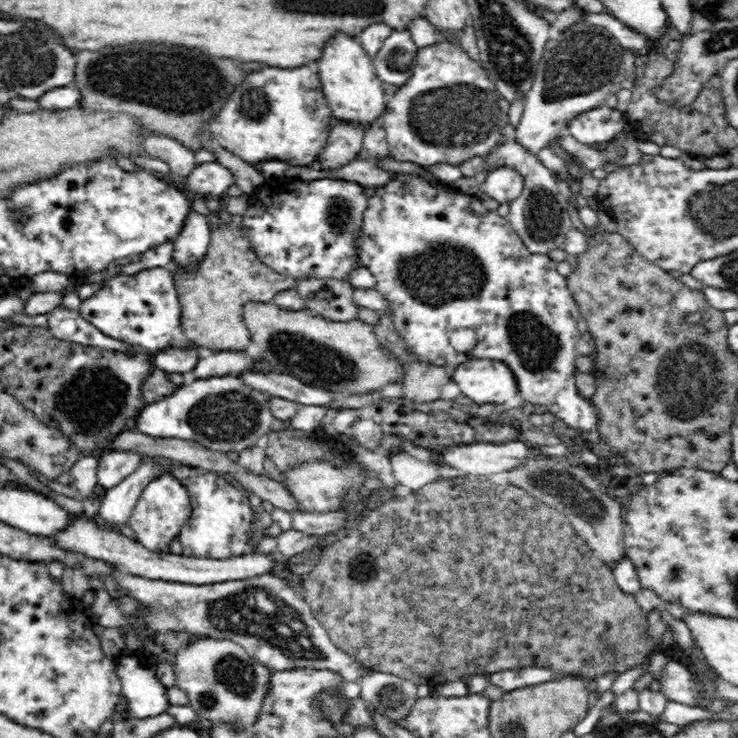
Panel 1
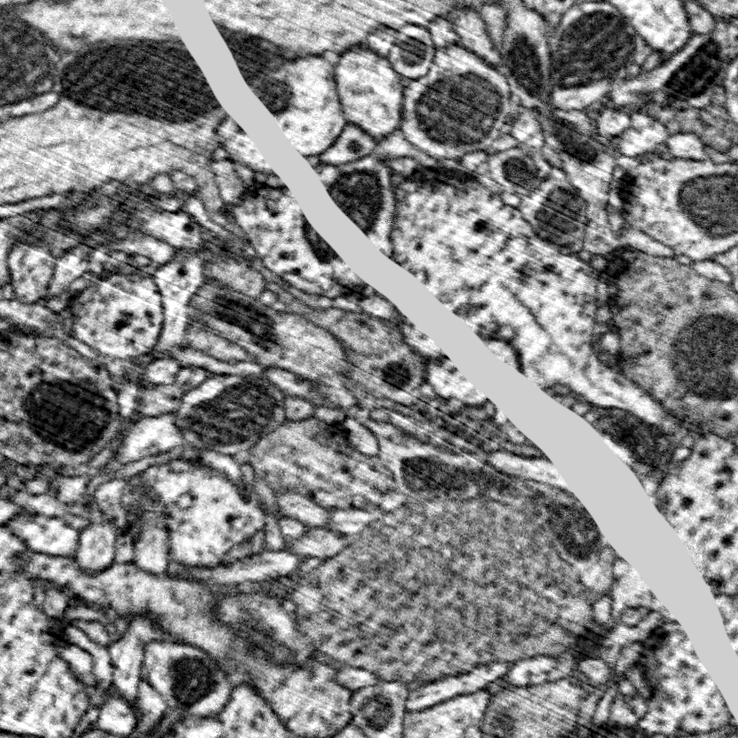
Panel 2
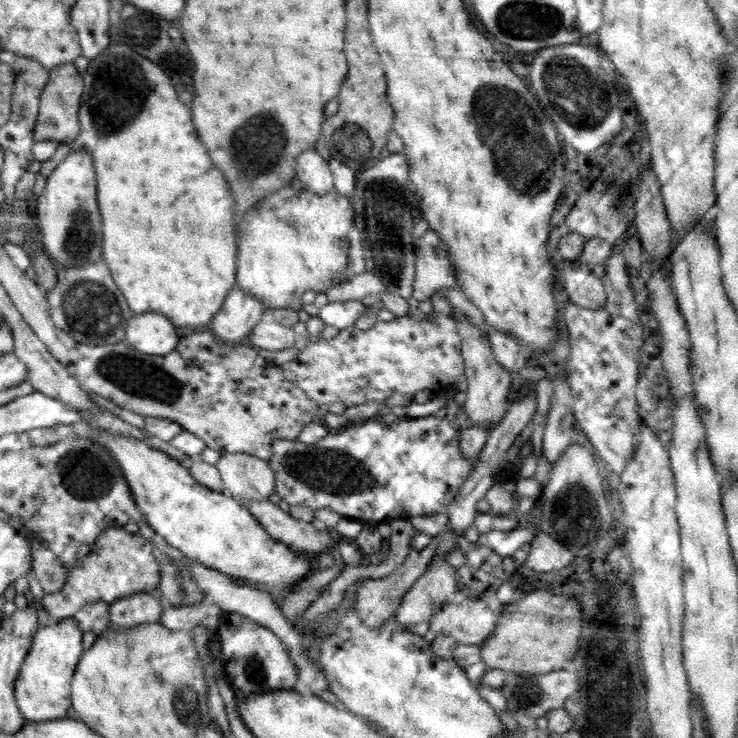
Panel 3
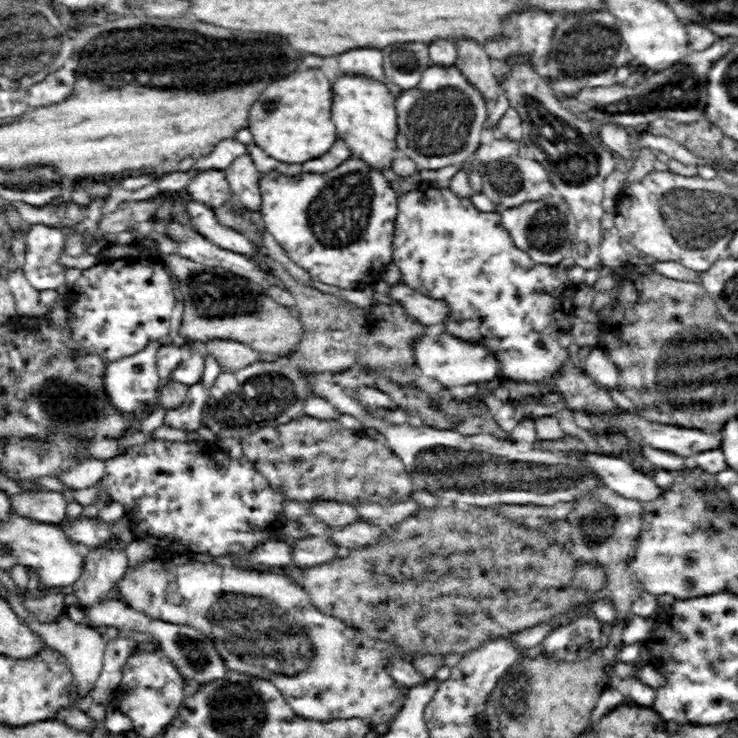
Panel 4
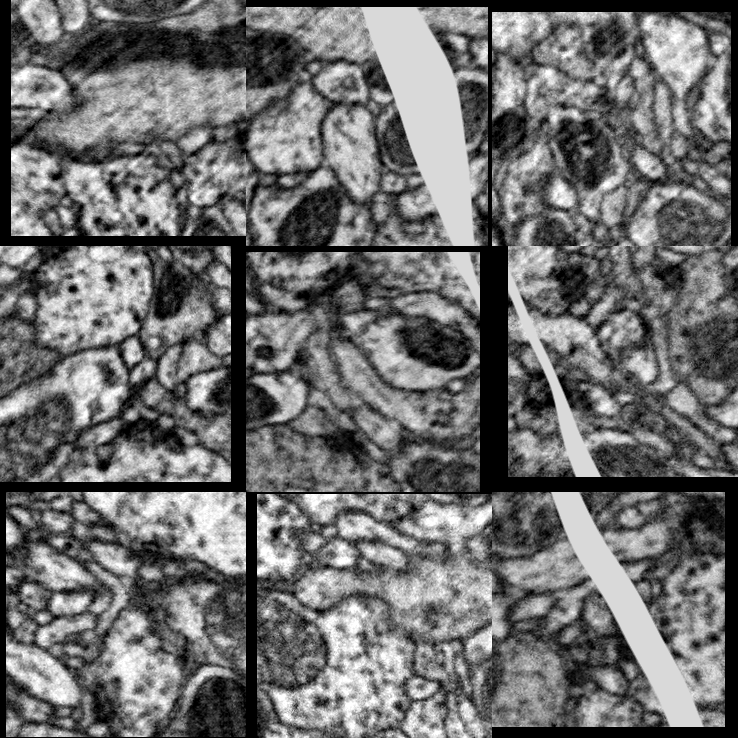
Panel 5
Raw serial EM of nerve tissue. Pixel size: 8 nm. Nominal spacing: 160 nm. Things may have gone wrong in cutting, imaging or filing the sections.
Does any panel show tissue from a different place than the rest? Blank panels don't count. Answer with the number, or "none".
3

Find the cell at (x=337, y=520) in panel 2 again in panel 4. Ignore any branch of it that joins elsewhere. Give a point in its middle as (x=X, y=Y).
(x=384, y=517)

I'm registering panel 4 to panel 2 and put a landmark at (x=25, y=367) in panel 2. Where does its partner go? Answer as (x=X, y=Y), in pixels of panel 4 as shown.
(x=38, y=356)

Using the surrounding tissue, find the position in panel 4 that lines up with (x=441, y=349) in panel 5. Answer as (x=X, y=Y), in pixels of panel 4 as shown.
(x=459, y=341)

